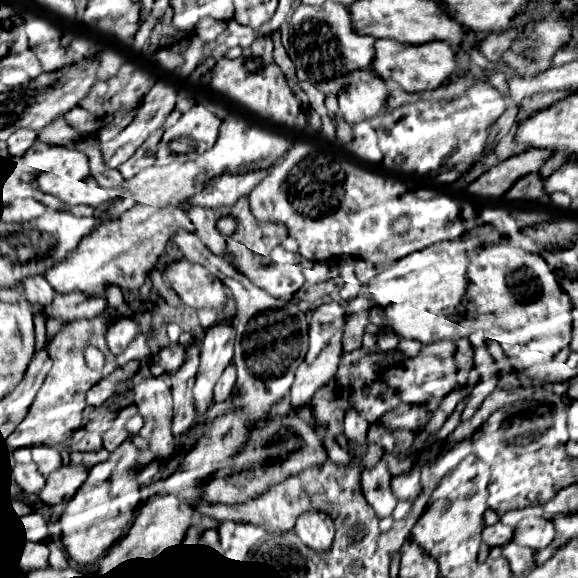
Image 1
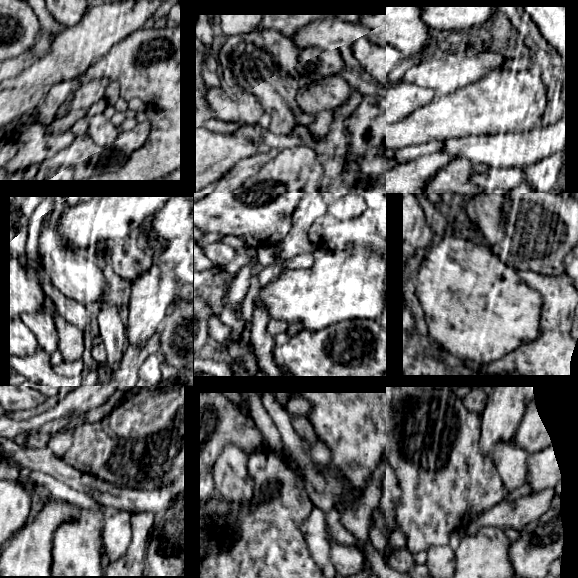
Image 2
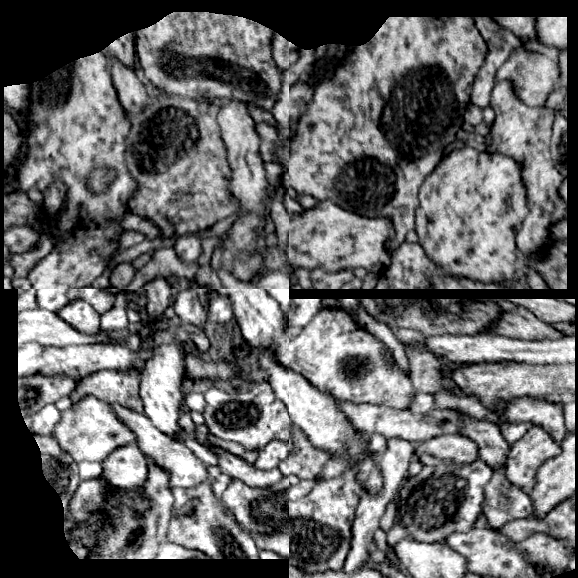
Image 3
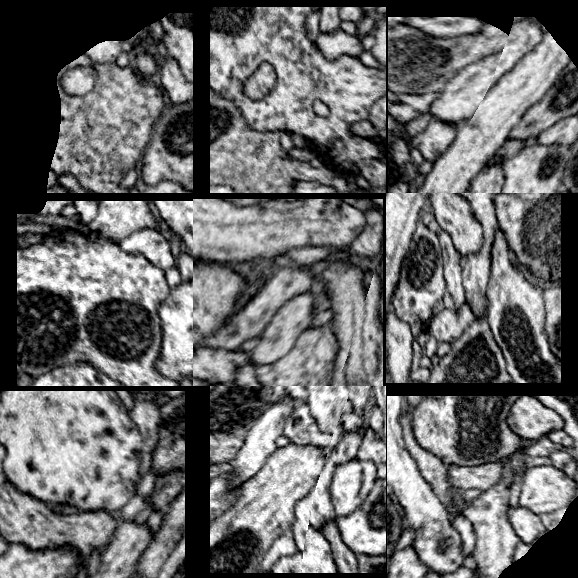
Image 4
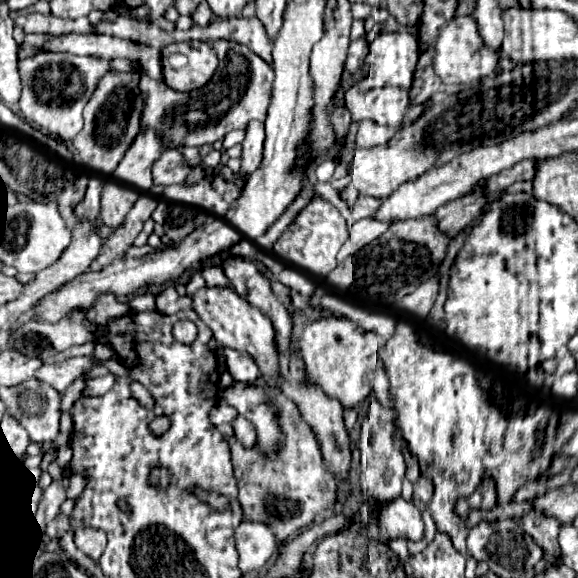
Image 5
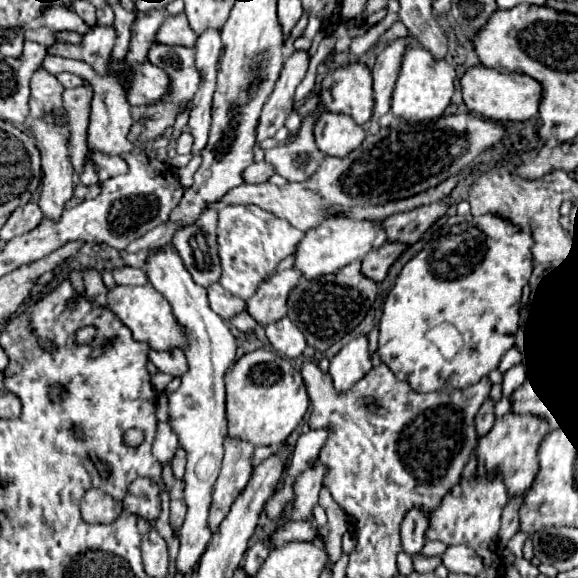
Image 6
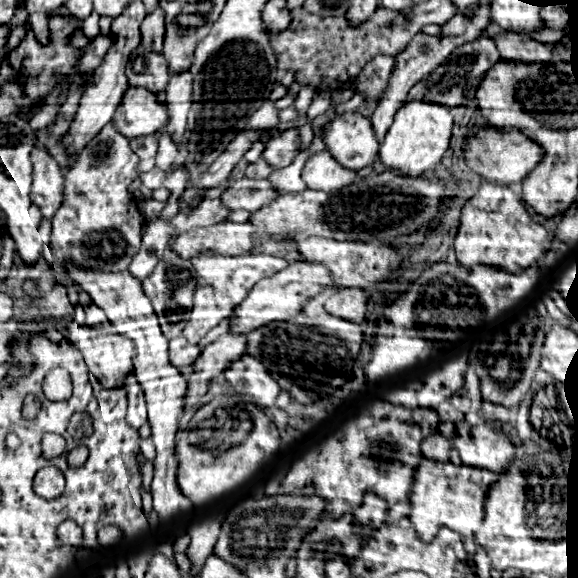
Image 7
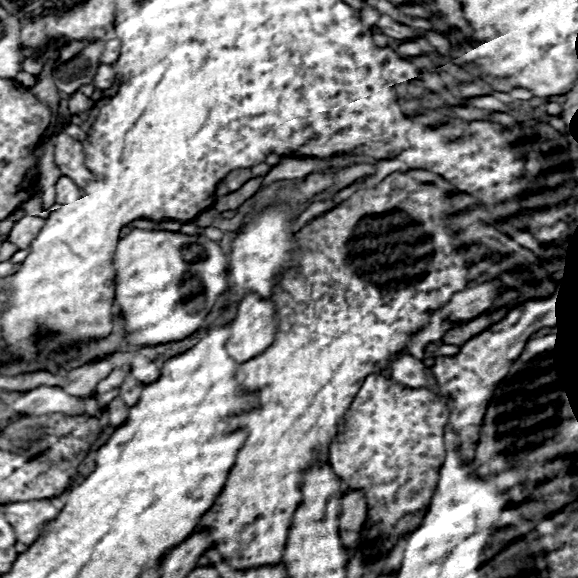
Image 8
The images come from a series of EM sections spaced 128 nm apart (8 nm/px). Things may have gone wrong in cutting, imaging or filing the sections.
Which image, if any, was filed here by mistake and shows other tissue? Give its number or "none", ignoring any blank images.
8

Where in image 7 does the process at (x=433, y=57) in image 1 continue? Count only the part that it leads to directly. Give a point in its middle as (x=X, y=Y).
(x=421, y=137)

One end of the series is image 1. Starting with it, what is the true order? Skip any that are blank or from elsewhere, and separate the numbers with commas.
1, 2, 3, 4, 5, 6, 7

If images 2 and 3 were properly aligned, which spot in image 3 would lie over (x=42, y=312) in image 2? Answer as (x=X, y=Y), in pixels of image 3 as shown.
(x=121, y=320)

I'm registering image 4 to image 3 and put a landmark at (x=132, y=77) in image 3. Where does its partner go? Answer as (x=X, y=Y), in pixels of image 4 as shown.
(x=170, y=70)

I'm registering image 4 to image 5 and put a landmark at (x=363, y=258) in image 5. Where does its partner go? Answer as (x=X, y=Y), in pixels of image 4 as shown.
(x=260, y=393)

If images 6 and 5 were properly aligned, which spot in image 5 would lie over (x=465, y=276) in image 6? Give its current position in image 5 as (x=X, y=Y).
(x=524, y=248)

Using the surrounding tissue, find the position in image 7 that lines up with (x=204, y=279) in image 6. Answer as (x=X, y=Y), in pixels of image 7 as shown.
(x=171, y=329)

